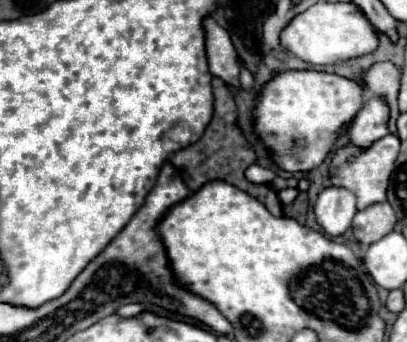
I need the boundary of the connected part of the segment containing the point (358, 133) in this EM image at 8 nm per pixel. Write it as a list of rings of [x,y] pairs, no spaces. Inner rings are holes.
[[[369,97],[351,123],[351,141],[359,147],[367,147],[375,143],[379,137],[387,135],[389,121],[389,105],[383,97]]]

